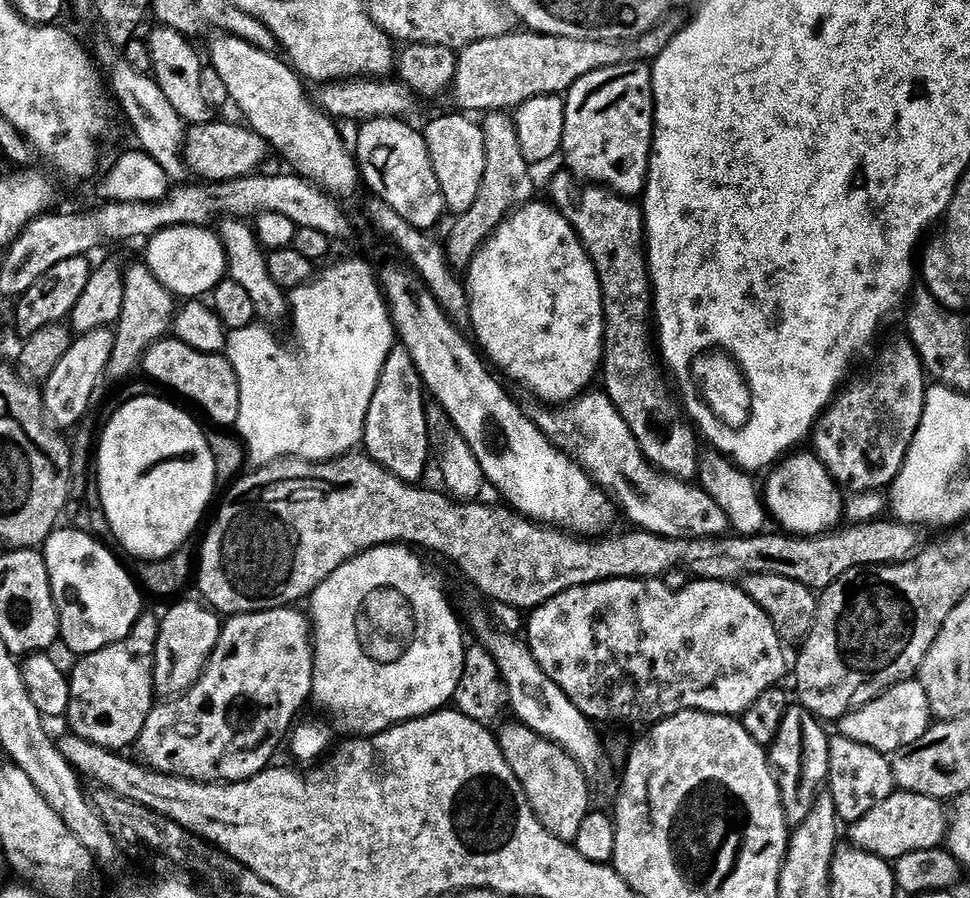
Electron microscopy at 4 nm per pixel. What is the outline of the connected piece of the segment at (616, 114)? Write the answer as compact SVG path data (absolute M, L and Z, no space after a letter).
M647 63L619 64L586 74L583 83L592 92L569 91L564 113L563 155L568 155L567 167L577 177L585 176L588 182L607 186L621 196L636 198L648 182L648 160L652 157L652 138L656 126L656 106L652 99L652 70Z

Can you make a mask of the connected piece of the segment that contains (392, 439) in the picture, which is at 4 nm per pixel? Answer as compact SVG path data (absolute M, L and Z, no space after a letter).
M407 354L389 357L369 408L362 443L377 465L389 468L409 482L428 468L428 408L424 405L424 396L426 400L426 387L412 357Z

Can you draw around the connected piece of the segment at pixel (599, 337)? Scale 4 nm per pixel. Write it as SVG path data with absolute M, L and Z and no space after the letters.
M536 203L517 207L467 265L472 328L478 344L480 339L483 355L493 365L502 364L545 402L572 402L595 376L597 379L602 368L606 339L604 294L596 266L571 219L551 203Z

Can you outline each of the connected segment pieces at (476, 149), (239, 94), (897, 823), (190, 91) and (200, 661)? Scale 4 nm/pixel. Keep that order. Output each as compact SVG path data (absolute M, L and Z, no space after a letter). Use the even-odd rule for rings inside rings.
M467 115L440 116L423 129L428 143L434 172L438 174L440 192L448 202L448 208L459 214L470 210L480 193L482 178L486 174L486 142L484 129ZM468 119L468 120L467 120Z
M220 34L212 44L212 60L210 67L218 70L222 82L226 82L231 103L237 104L244 111L243 119L247 127L267 140L273 149L282 152L293 173L314 184L319 184L333 193L339 194L343 188L352 188L361 183L362 177L353 153L344 145L340 132L335 128L333 117L325 114L315 103L308 101L304 93L305 85L301 77L285 61L279 60L279 55L263 52L254 47L250 42L240 40L239 37L229 34Z
M897 790L890 798L883 800L870 814L863 816L857 824L851 825L852 840L861 852L881 856L889 862L898 861L914 851L930 850L941 847L946 840L945 805L939 800Z
M156 26L152 37L147 37L146 43L149 52L152 53L151 71L156 82L181 118L190 126L213 123L214 110L208 104L206 94L203 93L203 74L206 64L205 61L200 61L200 56L192 45L195 43L183 32L165 26Z
M184 600L174 605L168 613L163 613L160 637L156 643L156 671L163 679L165 676L169 686L177 688L175 691L180 694L198 683L212 651L220 641L221 617L215 608L196 600Z

